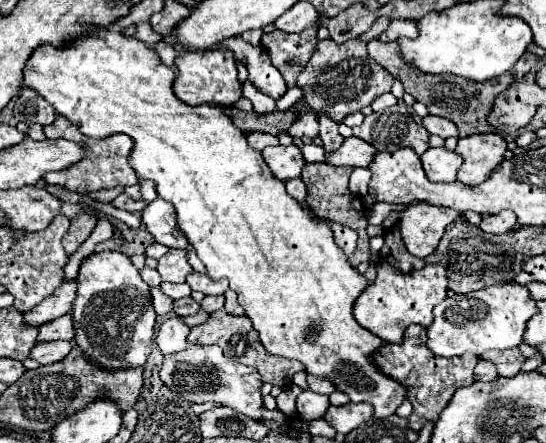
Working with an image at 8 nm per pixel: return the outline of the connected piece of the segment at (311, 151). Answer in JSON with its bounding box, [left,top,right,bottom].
[293,139,324,163]

